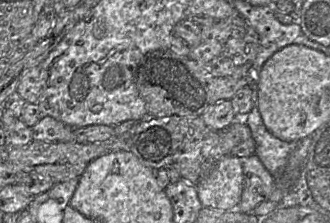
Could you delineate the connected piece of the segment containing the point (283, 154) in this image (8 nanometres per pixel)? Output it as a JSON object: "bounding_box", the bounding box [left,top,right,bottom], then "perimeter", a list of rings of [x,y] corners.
{"bounding_box":[245,106,294,176],"perimeter":[[[257,106],[247,115],[245,124],[256,144],[255,155],[273,176],[277,176],[285,168],[294,144],[280,140],[269,132]]]}

